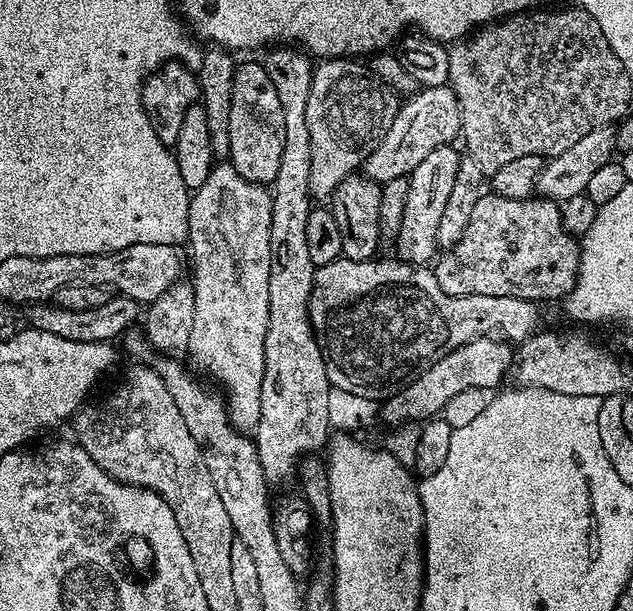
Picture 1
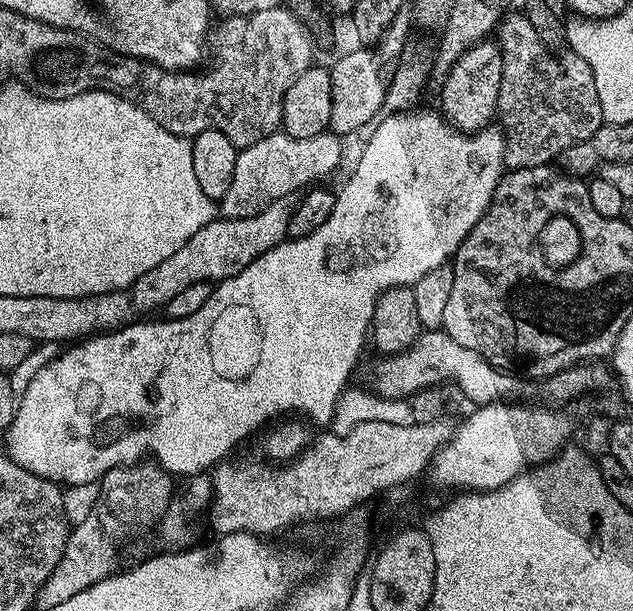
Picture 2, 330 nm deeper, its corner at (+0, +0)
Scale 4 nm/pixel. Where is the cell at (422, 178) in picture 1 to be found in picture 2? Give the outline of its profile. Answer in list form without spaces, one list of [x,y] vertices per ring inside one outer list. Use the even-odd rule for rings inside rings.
[[[485,38],[475,44],[443,77],[440,88],[439,111],[445,120],[459,132],[469,134],[479,132],[481,128],[493,123],[500,106],[500,87],[502,86],[502,54],[499,43]]]

